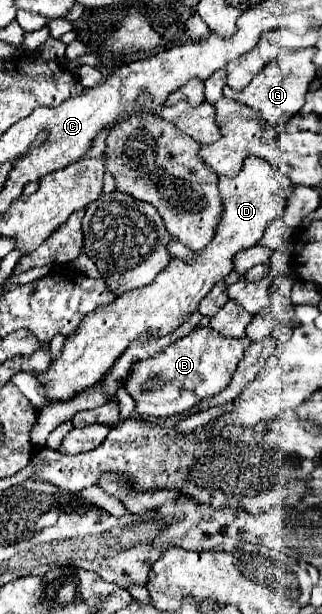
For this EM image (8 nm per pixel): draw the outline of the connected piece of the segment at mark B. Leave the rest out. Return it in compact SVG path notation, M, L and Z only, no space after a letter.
M197 326L191 334L175 340L155 356L135 362L129 378L123 382L123 388L135 400L135 412L143 418L167 418L181 414L193 408L199 400L209 398L209 394L213 396L221 392L229 384L229 378L249 344L251 342L247 338L233 340L217 334L217 330L209 326Z

